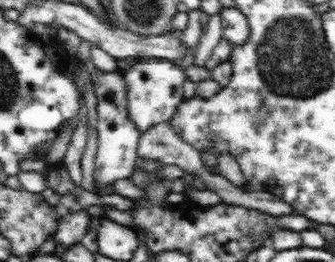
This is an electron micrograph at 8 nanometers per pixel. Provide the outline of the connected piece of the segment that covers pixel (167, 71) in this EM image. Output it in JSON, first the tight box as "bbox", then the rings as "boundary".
{"bbox":[115,58,187,131],"boundary":[[[116,58],[115,61],[117,67],[121,67],[122,75],[128,84],[130,112],[141,131],[152,123],[171,119],[178,106],[186,100],[184,83],[186,83],[187,77],[182,66],[164,59]]]}

